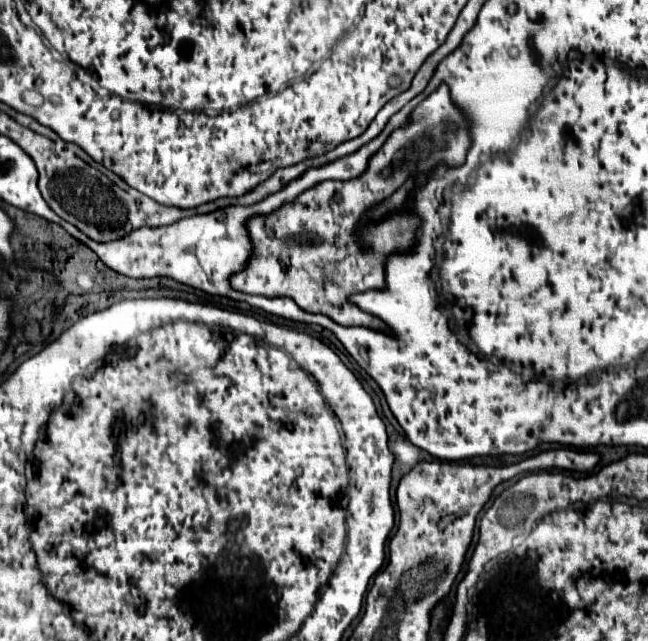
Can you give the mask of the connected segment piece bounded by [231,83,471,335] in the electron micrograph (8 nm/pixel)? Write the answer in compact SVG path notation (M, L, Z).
M441 83L433 95L415 107L409 123L389 135L359 177L317 183L293 201L283 203L271 215L251 217L247 231L253 251L245 269L231 275L231 287L251 295L289 297L301 309L327 315L339 325L363 325L389 335L389 327L381 319L361 311L349 297L371 289L385 289L387 259L393 253L411 251L417 243L413 239L417 215L405 207L379 221L367 221L361 227L359 223L367 211L379 205L383 197L391 197L409 177L415 179L415 187L419 189L427 183L427 175L441 163L447 167L463 165L469 145L469 119L451 99L449 87Z

